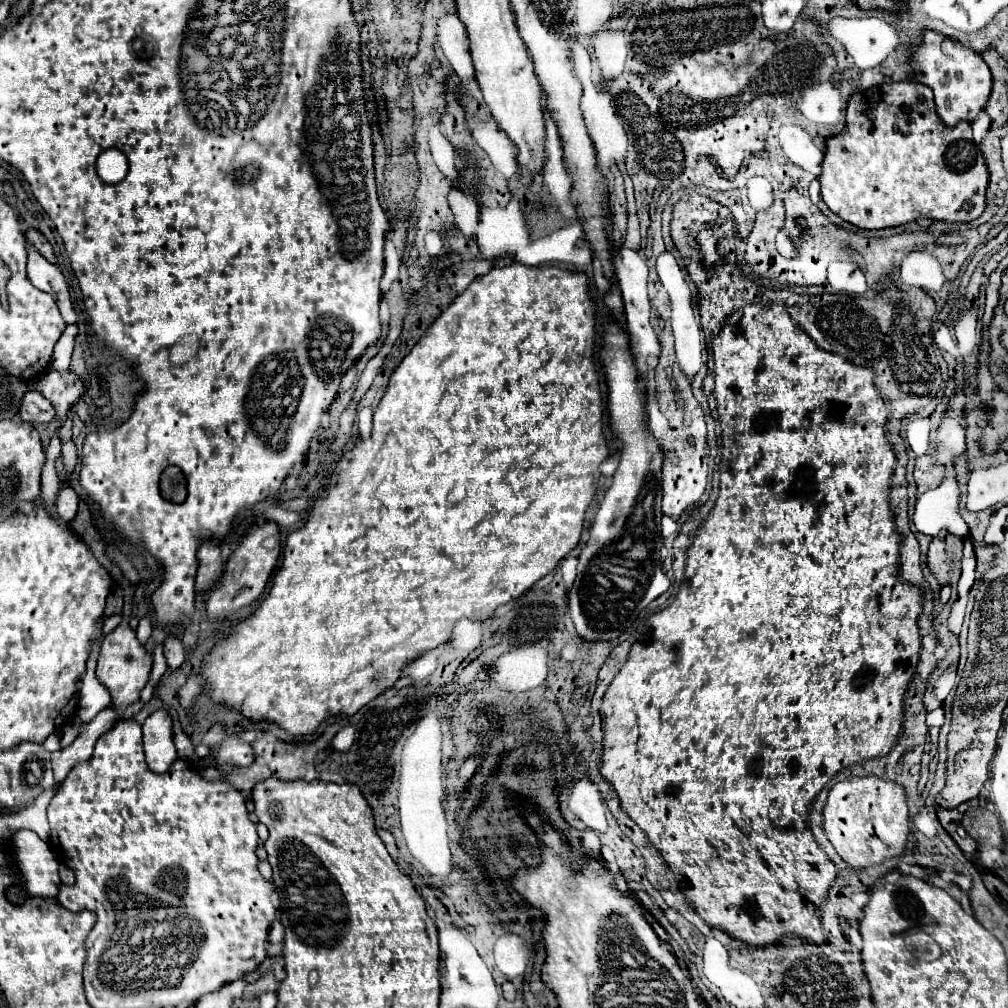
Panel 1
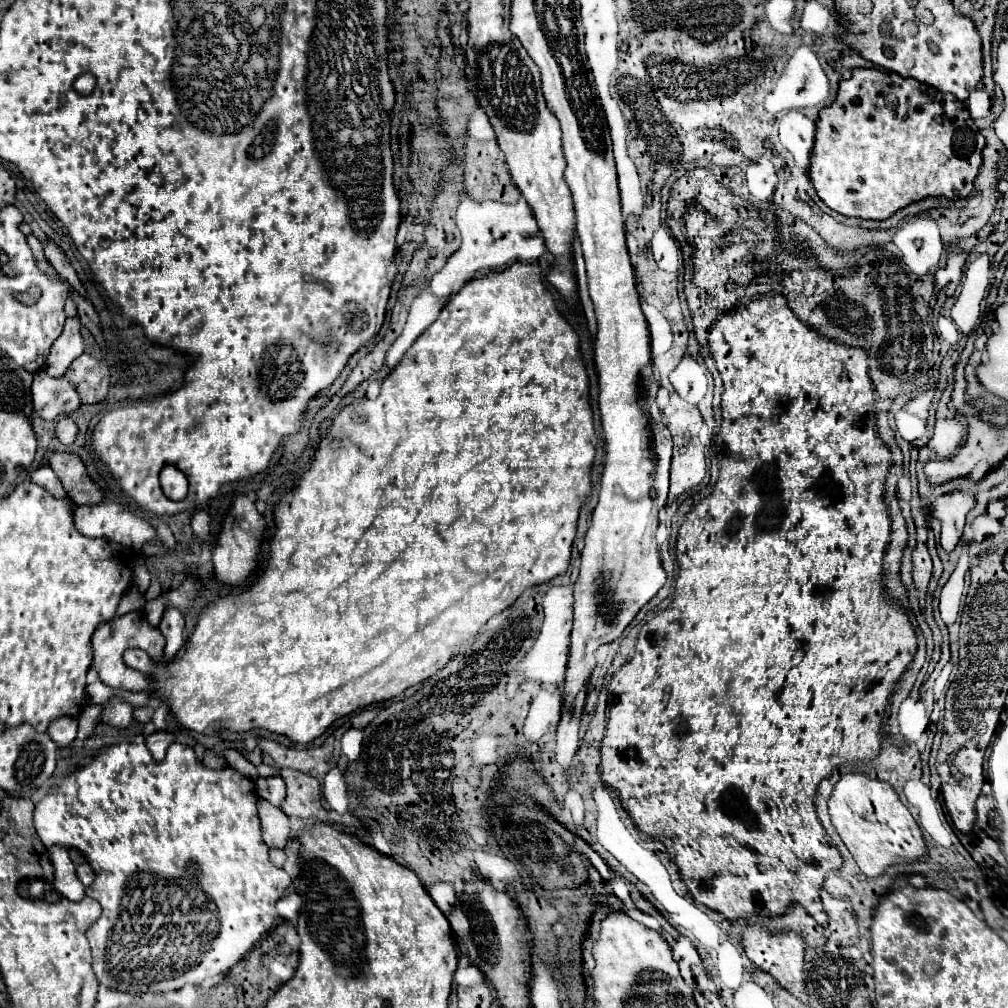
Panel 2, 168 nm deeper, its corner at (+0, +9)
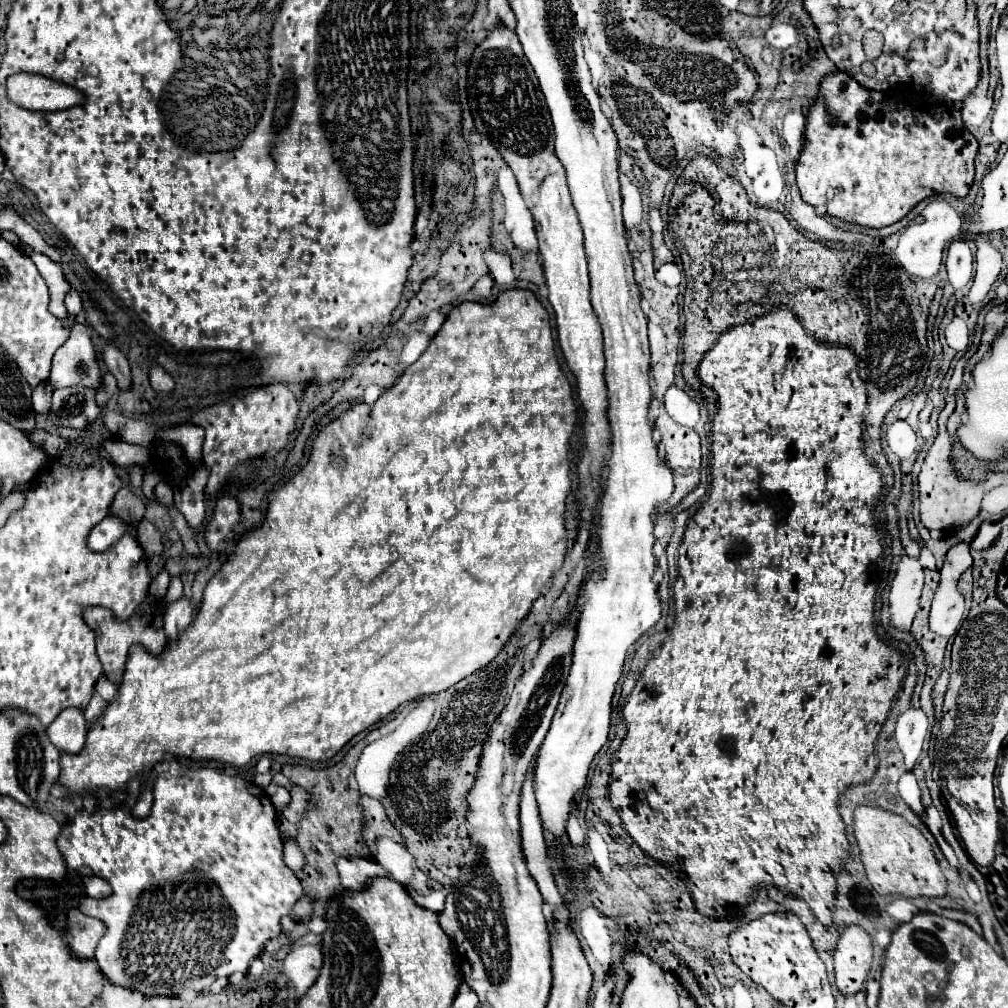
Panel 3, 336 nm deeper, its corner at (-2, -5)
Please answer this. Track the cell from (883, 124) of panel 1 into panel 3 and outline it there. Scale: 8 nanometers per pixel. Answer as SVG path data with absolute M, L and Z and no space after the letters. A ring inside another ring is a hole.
M839 72L839 74L831 74L825 76L821 82L821 90L819 90L819 100L811 106L809 114L807 114L807 132L805 132L805 146L801 152L801 158L797 162L797 186L801 192L801 198L811 204L811 206L823 206L827 208L827 214L845 222L853 222L865 228L885 228L889 224L895 224L897 220L901 220L903 216L907 216L921 200L933 196L933 194L953 194L955 198L963 200L969 194L969 188L973 184L973 160L977 156L979 144L975 140L975 136L965 128L963 120L961 120L961 110L953 104L945 104L933 98L925 98L921 94L911 94L911 92L899 92L899 90L887 90L887 92L877 92L877 90L867 90L863 86L859 86L859 82L855 82L855 78Z

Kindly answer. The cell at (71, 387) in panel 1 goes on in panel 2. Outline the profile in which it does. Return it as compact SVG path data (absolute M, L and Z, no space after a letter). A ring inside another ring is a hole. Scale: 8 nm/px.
M81 354L65 372L73 384L77 384L77 392L81 392L83 404L97 404L105 400L109 390L109 364L105 358L97 360L89 354Z

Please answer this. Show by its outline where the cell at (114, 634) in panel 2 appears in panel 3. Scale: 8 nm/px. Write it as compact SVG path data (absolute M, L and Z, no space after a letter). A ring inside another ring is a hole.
M158 601L149 607L147 612L143 614L133 614L129 620L125 622L119 622L111 616L109 610L105 608L89 608L85 612L85 622L95 630L97 634L97 656L99 656L99 662L103 664L103 674L107 680L111 680L115 686L121 684L123 680L123 668L125 668L125 660L127 660L127 652L133 644L143 644L143 648L147 652L151 652L153 656L159 656L163 650L165 650L165 644L167 644L167 638L165 638L165 632L163 630L163 615L164 605L162 601Z

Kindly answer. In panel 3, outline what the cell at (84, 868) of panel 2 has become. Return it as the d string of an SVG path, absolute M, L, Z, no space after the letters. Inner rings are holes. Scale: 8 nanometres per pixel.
M85 876L85 878L83 878L83 884L85 884L87 896L91 896L91 898L105 898L105 896L111 894L111 886L109 886L103 878Z

